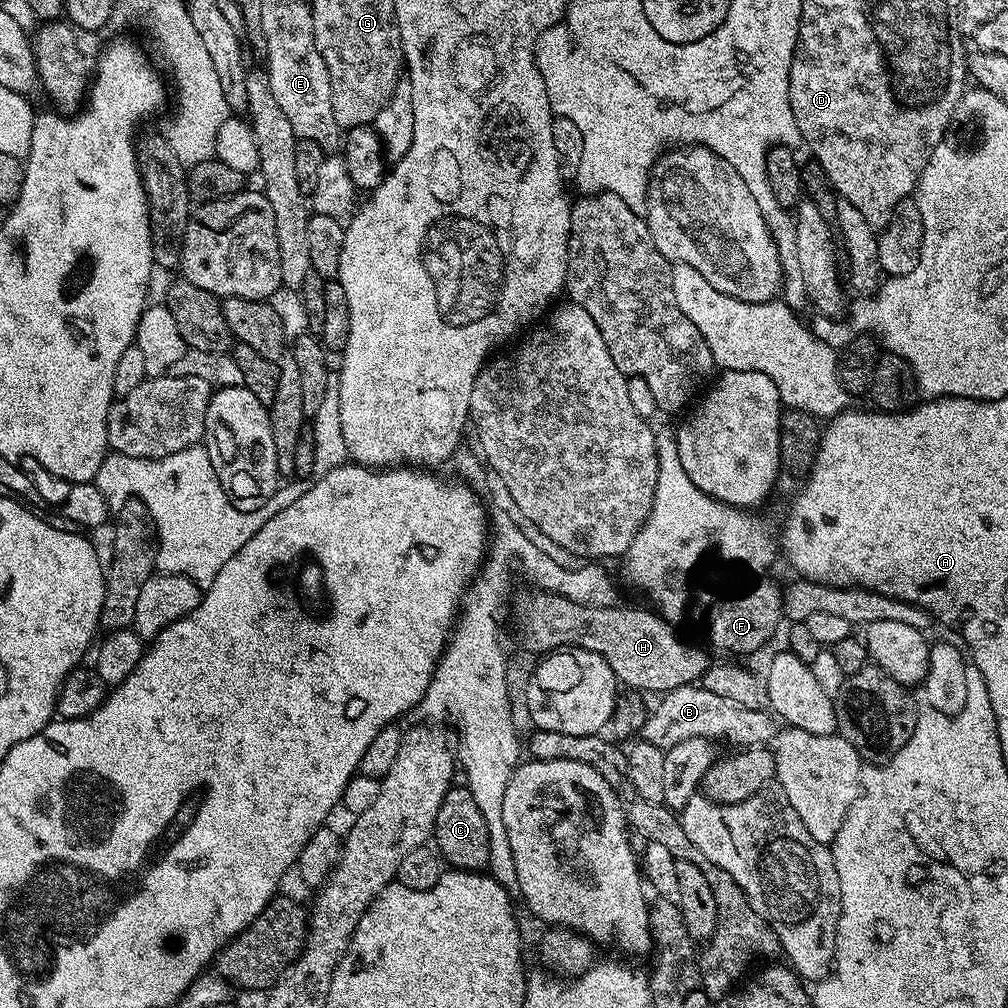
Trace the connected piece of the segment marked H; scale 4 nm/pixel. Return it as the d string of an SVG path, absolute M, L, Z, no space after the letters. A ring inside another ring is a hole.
M528 588L510 600L512 628L528 652L547 654L561 646L596 652L606 658L610 670L625 689L639 690L644 694L672 692L675 688L699 681L710 667L710 659L702 649L687 644L672 629L675 627L669 621L647 607L589 606L565 600L554 592Z

